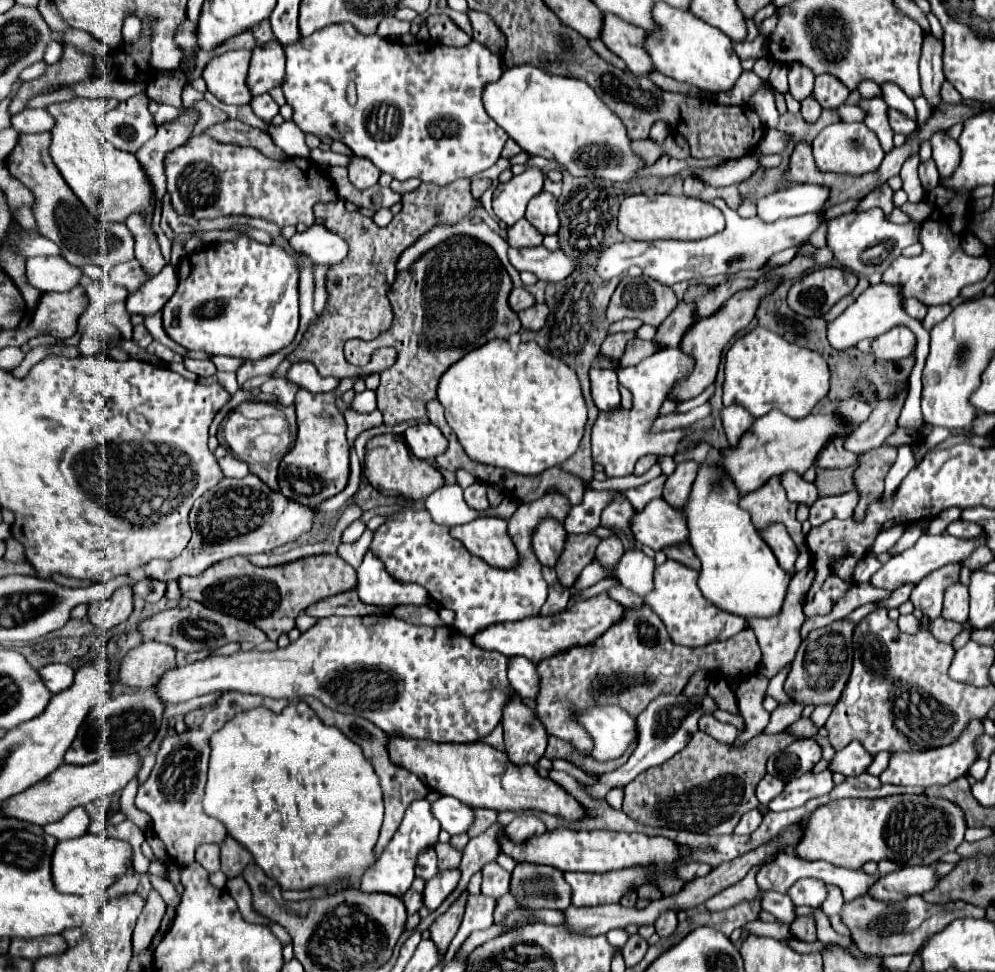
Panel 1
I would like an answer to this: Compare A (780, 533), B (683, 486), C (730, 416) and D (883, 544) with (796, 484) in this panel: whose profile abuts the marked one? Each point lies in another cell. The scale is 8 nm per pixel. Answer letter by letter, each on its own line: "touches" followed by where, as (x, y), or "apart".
A: apart
B: apart
C: apart
D: apart

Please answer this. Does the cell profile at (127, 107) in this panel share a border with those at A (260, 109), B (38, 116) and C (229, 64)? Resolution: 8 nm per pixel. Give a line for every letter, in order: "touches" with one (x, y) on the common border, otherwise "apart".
A: apart
B: apart
C: apart

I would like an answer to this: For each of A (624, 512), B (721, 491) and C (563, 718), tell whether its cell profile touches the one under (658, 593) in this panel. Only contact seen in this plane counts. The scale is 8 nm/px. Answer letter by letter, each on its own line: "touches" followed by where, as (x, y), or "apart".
A: apart
B: touches (712, 602)
C: touches (685, 645)

